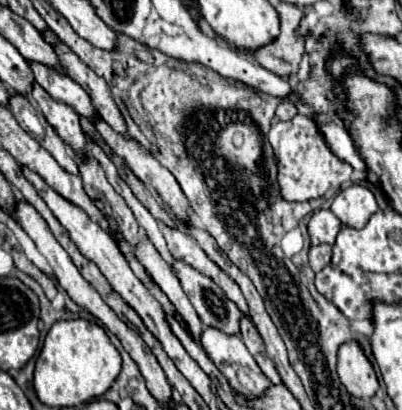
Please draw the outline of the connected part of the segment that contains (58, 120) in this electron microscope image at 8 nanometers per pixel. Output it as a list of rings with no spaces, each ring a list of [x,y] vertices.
[[[37,82],[33,84],[29,96],[37,102],[39,110],[43,112],[47,122],[57,130],[57,134],[73,150],[83,150],[83,154],[87,154],[87,150],[85,150],[85,134],[83,134],[81,124],[79,124],[79,114],[69,104],[63,104],[63,102],[51,98]]]

